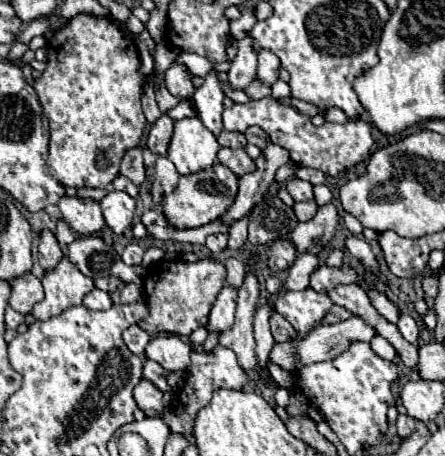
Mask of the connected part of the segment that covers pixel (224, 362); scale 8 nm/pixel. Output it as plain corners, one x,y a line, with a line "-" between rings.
217,346
211,354
191,352
191,368
189,368
189,372
185,376
185,382
183,382
181,390
175,392
173,408
163,414
163,422
169,426
169,430
173,434
183,434
183,436
191,438
193,436
193,420
195,420
197,412
211,402
211,394
217,388
241,390
245,384
247,384
247,372
239,366
239,360
237,360
233,350

